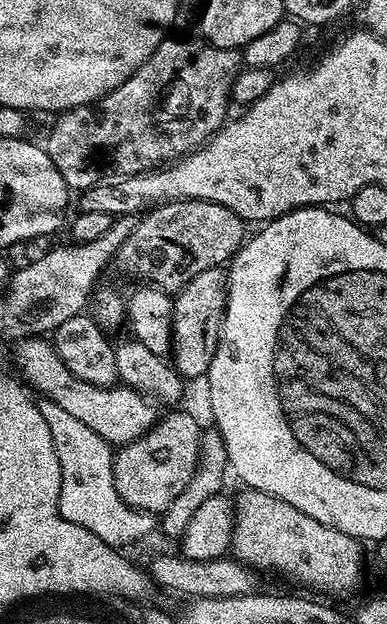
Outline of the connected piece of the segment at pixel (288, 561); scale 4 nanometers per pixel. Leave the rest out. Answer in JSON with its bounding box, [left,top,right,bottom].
[231,489,364,595]

